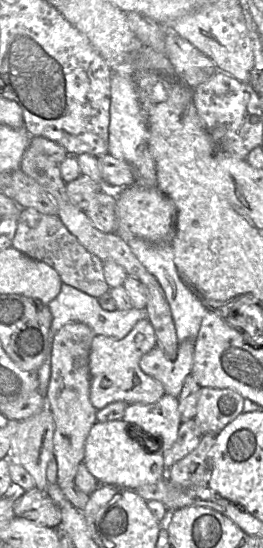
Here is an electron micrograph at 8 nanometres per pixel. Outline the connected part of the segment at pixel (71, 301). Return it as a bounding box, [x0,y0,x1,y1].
[48,283,147,340]

